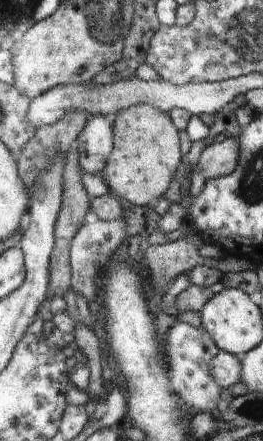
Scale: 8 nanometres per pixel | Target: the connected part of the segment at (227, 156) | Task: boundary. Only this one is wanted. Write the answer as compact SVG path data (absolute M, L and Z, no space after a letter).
M226 137L222 142L207 145L200 155L198 169L207 182L214 178L232 173L238 165L240 141L238 138Z

